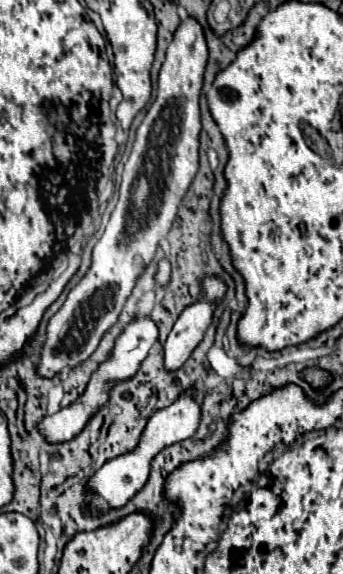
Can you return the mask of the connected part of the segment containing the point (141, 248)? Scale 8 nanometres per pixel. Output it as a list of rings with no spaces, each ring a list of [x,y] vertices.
[[[188,17],[176,29],[166,51],[166,61],[158,77],[158,97],[136,131],[132,153],[122,171],[120,197],[104,235],[92,249],[90,269],[80,283],[70,289],[64,305],[48,321],[46,343],[40,349],[40,363],[36,365],[40,377],[52,379],[66,369],[74,369],[96,351],[104,333],[116,323],[136,279],[154,259],[160,241],[170,231],[180,201],[198,171],[198,135],[202,129],[200,91],[206,61],[208,47],[202,27]]]

